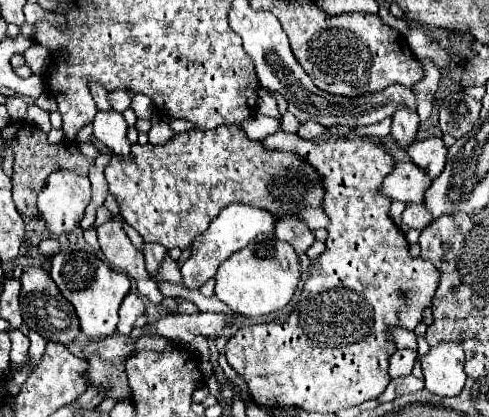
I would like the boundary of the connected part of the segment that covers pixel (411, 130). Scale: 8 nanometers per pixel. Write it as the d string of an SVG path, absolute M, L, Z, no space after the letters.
M399 105L397 111L393 113L393 125L391 125L391 136L396 143L403 147L415 141L419 129L419 115L413 109L407 109L405 105Z

